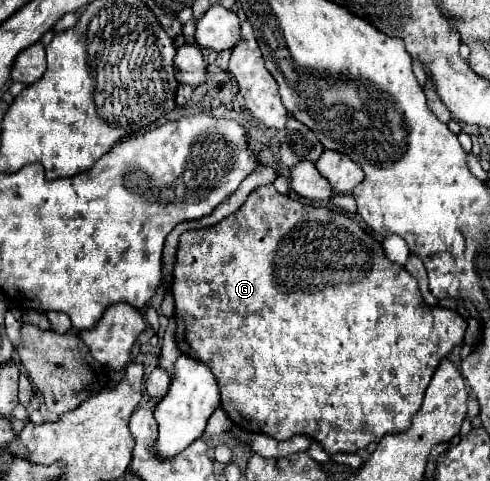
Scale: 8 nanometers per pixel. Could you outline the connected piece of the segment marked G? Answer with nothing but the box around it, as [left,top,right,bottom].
[171,184,467,454]

